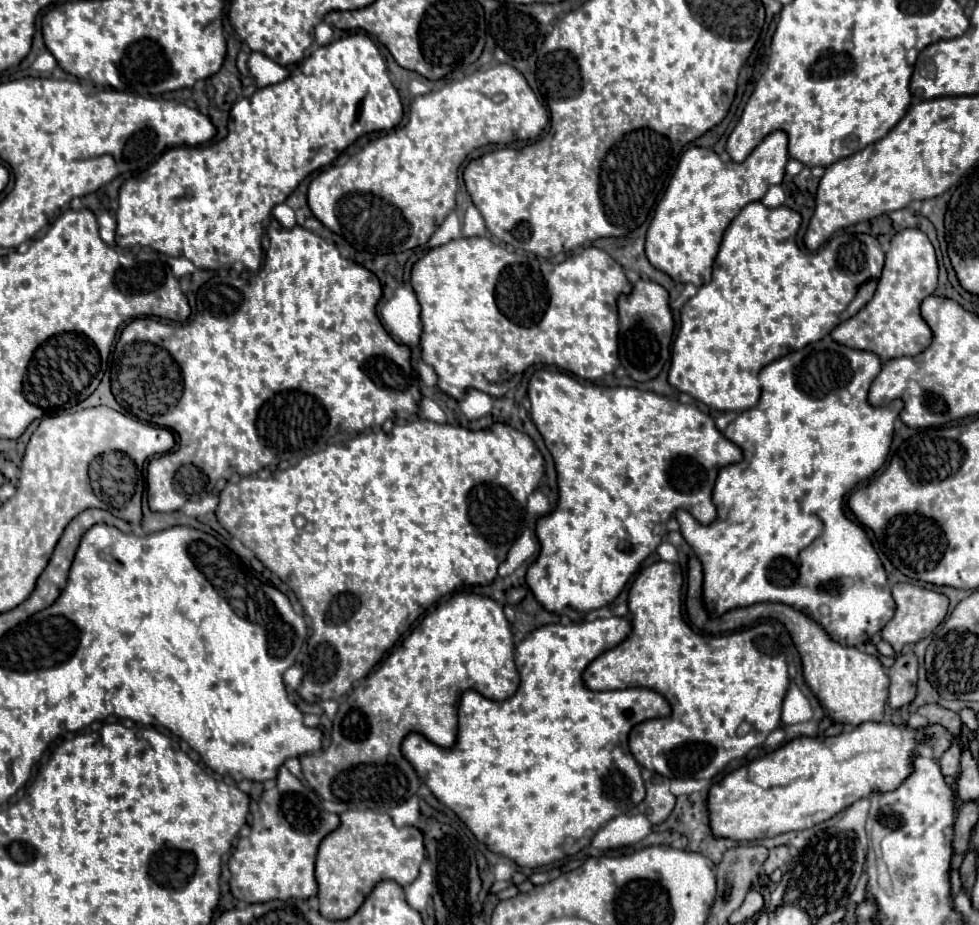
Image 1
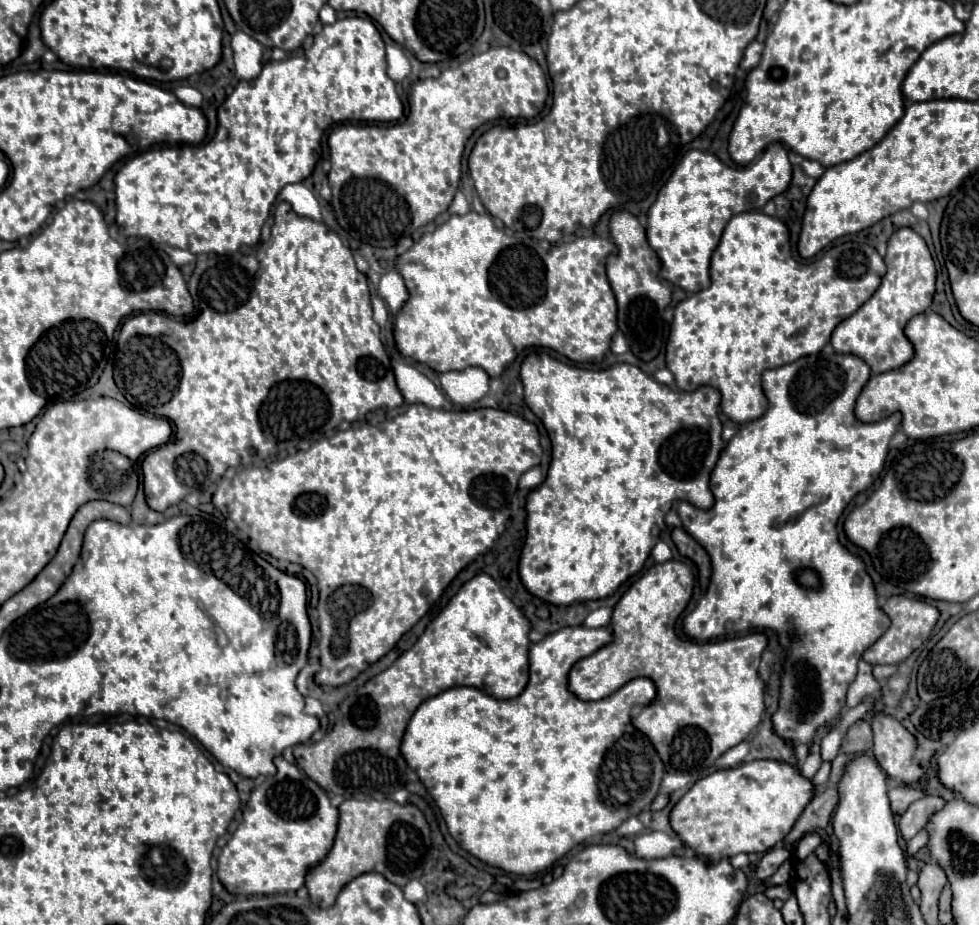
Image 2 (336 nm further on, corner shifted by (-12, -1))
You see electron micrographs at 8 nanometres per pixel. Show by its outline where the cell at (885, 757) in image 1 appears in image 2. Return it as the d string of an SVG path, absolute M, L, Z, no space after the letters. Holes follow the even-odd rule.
M751 760L697 780L675 804L669 820L689 848L709 862L717 862L739 852L765 854L775 848L793 830L813 796L813 782L797 766L775 760Z

